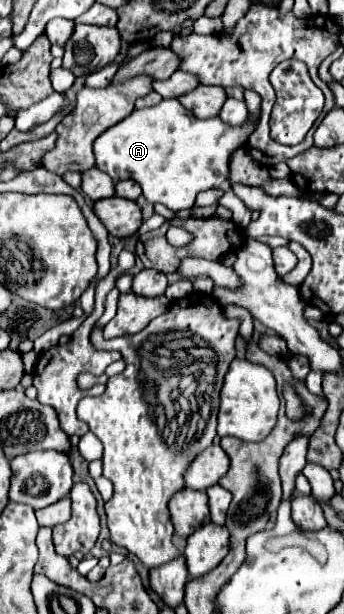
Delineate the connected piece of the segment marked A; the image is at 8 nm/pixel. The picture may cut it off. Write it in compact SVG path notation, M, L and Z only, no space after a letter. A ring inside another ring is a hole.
M162 99L154 107L132 111L128 117L124 117L120 123L112 125L110 129L106 129L94 141L96 167L102 169L104 173L108 173L114 181L134 179L136 183L140 183L142 195L150 203L162 203L162 205L166 205L172 211L192 209L194 199L196 199L196 195L200 191L206 191L207 189L212 189L212 187L223 189L225 193L223 206L232 211L232 220L241 229L246 229L251 221L251 211L233 193L231 184L226 179L228 179L228 159L230 159L232 151L238 149L238 147L244 147L244 143L248 141L248 137L254 131L254 127L256 127L254 123L246 121L244 125L236 127L236 131L232 131L232 127L226 125L226 123L222 123L220 117L198 119L192 113L188 113L188 109L184 109L178 99Z

